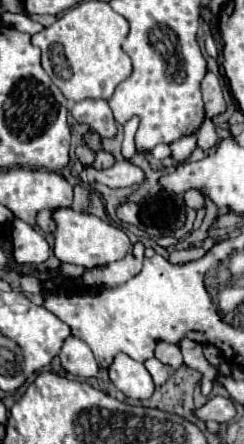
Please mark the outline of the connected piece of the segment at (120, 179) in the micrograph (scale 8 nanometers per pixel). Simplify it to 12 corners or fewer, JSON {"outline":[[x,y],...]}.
{"outline":[[129,160],[109,170],[85,168],[83,182],[111,188],[141,184],[145,172]]}

